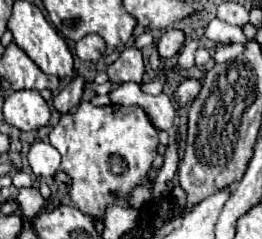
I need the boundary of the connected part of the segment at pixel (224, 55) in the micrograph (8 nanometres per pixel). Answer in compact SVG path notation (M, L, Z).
M241 43L228 44L226 47L220 47L220 49L216 51L216 63L234 61L244 50L245 45Z

